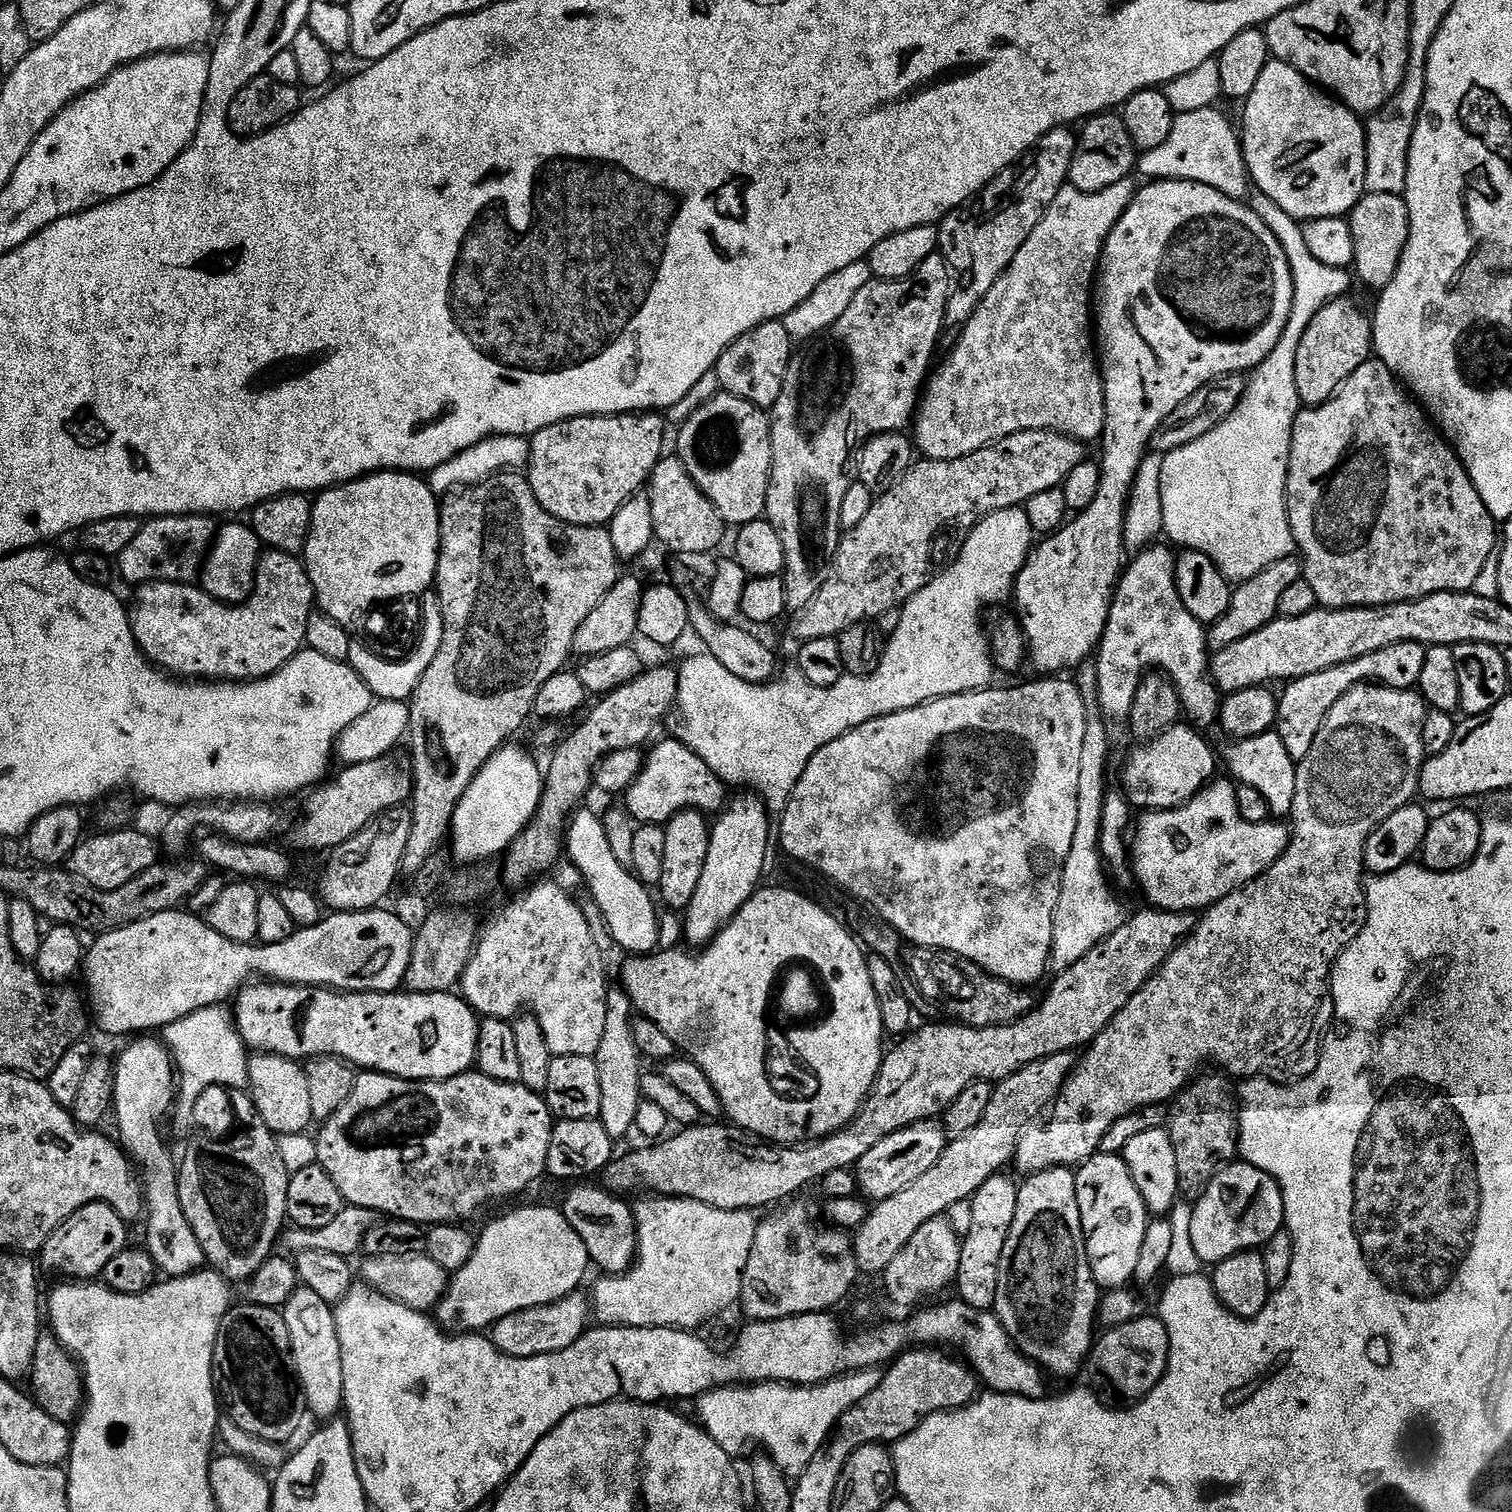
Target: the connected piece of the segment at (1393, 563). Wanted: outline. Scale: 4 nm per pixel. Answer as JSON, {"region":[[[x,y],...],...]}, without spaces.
{"region":[[[1375,358],[1358,366],[1332,399],[1316,408],[1301,407],[1296,415],[1288,463],[1288,521],[1302,557],[1302,578],[1314,586],[1316,603],[1322,608],[1385,608],[1388,604],[1407,604],[1409,600],[1439,592],[1472,590],[1486,560],[1498,548],[1498,521],[1486,510],[1478,490],[1474,490],[1474,482],[1470,482],[1455,448],[1437,431],[1428,413],[1409,395],[1396,375]]]}

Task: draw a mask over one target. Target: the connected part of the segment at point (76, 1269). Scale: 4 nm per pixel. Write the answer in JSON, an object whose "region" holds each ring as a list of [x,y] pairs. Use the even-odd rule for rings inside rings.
{"region":[[[88,1204],[78,1210],[50,1238],[40,1249],[38,1260],[45,1264],[52,1272],[57,1272],[60,1278],[71,1278],[76,1282],[88,1282],[99,1277],[104,1271],[106,1262],[114,1258],[123,1248],[129,1247],[128,1228],[119,1214],[108,1204]]]}

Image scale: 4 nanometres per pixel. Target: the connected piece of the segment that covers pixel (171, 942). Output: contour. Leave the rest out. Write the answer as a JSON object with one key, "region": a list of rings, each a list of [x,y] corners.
{"region":[[[173,910],[154,914],[145,920],[134,922],[125,928],[119,928],[113,932],[101,932],[95,937],[96,940],[91,945],[87,945],[84,958],[82,961],[82,977],[84,984],[88,987],[88,996],[86,992],[86,1004],[90,1009],[91,1019],[105,1032],[108,1036],[128,1036],[133,1034],[148,1034],[151,1028],[163,1030],[169,1024],[178,1022],[199,1008],[214,1008],[231,1001],[236,993],[249,983],[253,978],[259,978],[264,982],[275,982],[277,984],[298,984],[309,988],[331,988],[337,992],[395,992],[404,983],[404,975],[409,966],[410,954],[412,953],[412,941],[414,939],[413,929],[408,929],[408,924],[404,920],[399,920],[392,912],[380,912],[384,910],[369,910],[366,912],[337,912],[328,914],[321,924],[312,924],[309,928],[301,927],[293,936],[286,938],[286,942],[274,942],[273,944],[259,944],[256,942],[250,944],[235,944],[230,938],[222,938],[218,930],[214,930],[208,924],[207,919],[193,914],[188,910]]]}

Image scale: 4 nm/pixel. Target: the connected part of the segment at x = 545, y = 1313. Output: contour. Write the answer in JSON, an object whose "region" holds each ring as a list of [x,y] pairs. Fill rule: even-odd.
{"region":[[[573,1294],[553,1304],[530,1310],[518,1310],[506,1318],[497,1320],[490,1329],[490,1339],[492,1345],[507,1356],[530,1358],[566,1350],[566,1346],[574,1346],[574,1342],[578,1342],[578,1338],[584,1335],[589,1324],[590,1316],[586,1311],[585,1297],[583,1300],[580,1294]]]}

